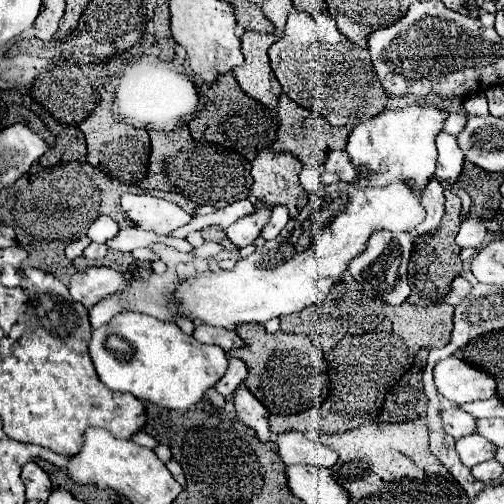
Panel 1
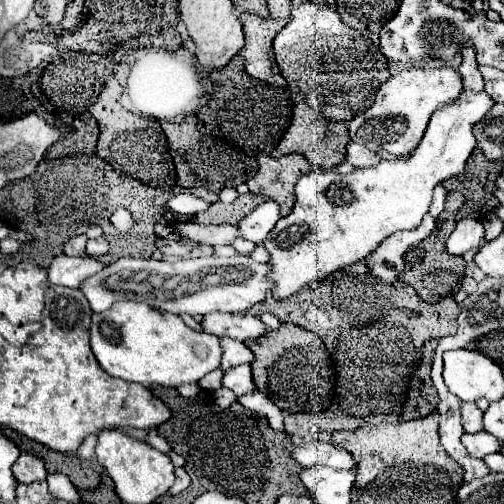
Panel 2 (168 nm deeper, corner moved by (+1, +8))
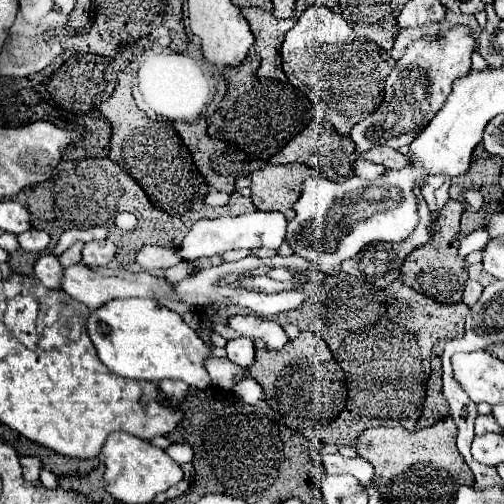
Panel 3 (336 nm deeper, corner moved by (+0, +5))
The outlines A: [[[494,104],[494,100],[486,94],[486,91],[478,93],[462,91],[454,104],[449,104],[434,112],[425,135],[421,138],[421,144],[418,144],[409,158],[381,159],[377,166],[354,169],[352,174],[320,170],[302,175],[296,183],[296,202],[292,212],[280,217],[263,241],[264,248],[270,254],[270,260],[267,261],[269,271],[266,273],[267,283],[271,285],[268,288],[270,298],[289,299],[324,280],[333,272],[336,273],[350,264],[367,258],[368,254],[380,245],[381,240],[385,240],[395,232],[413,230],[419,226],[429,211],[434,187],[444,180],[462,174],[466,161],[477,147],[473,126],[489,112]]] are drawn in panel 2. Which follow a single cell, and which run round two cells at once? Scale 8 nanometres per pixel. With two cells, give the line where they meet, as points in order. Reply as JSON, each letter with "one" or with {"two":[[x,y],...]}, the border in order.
{"A":"one"}

